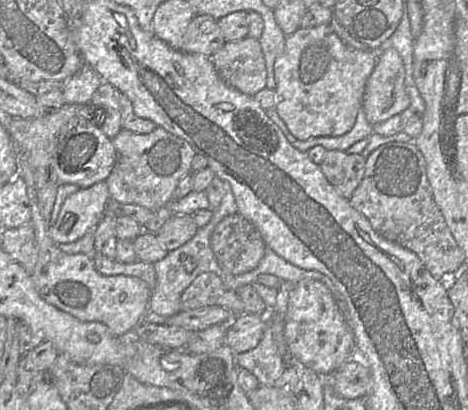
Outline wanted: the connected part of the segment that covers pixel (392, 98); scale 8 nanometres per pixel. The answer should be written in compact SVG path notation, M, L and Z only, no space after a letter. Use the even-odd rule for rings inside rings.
M388 48L378 54L364 88L362 106L371 125L400 115L410 107L405 89L405 70L399 53Z

